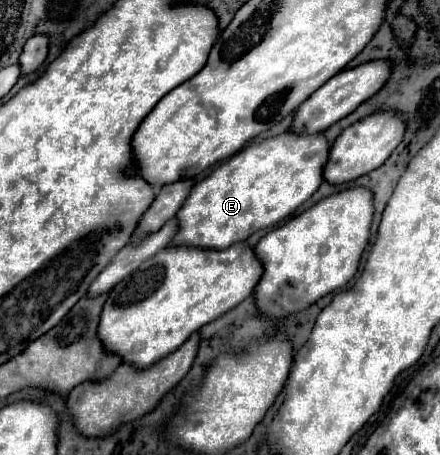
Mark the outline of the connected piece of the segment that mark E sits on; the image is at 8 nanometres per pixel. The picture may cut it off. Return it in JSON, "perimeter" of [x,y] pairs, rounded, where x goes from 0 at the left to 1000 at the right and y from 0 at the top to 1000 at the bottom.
{"perimeter":[[[657,286],[657,290],[643,290],[625,303],[557,321],[534,343],[489,360],[484,374],[466,391],[452,391],[443,400],[430,435],[420,440],[411,462],[402,466],[407,510],[393,523],[389,541],[425,536],[425,541],[466,541],[466,545],[507,549],[511,541],[561,527],[584,505],[611,501],[611,497],[648,484],[698,435],[707,435],[707,426],[734,400],[734,369],[748,352],[748,334],[752,334],[752,321],[748,321],[734,290],[693,299],[693,295],[675,295],[675,290]]]}

